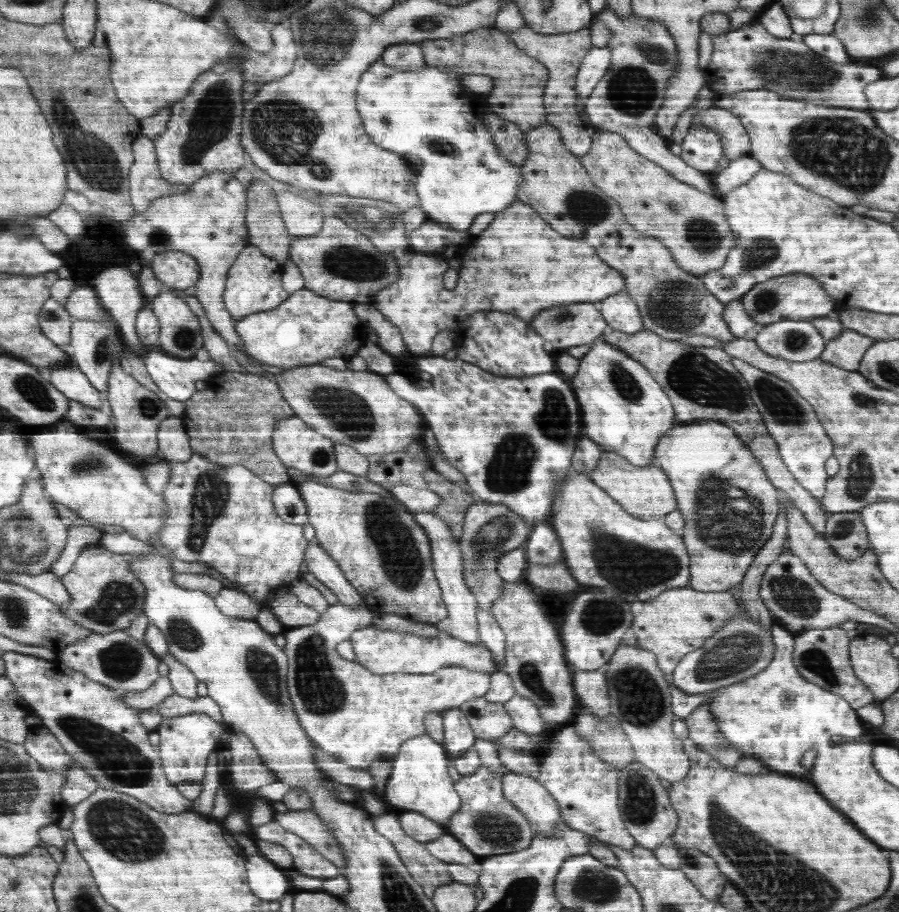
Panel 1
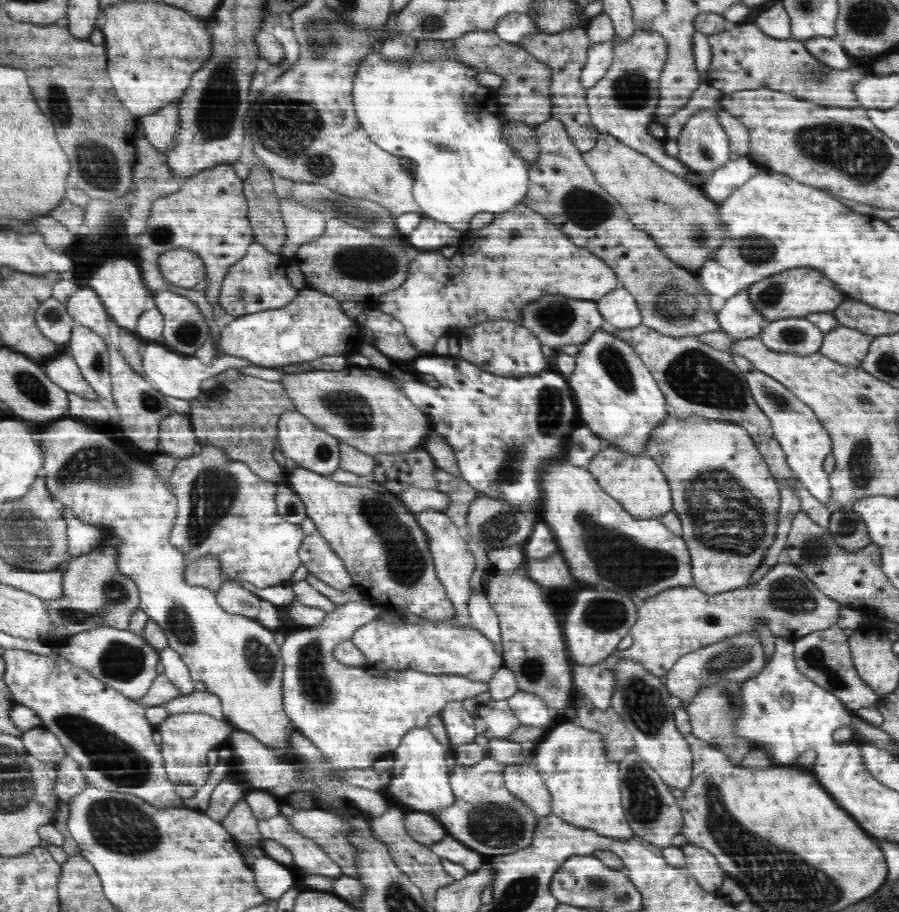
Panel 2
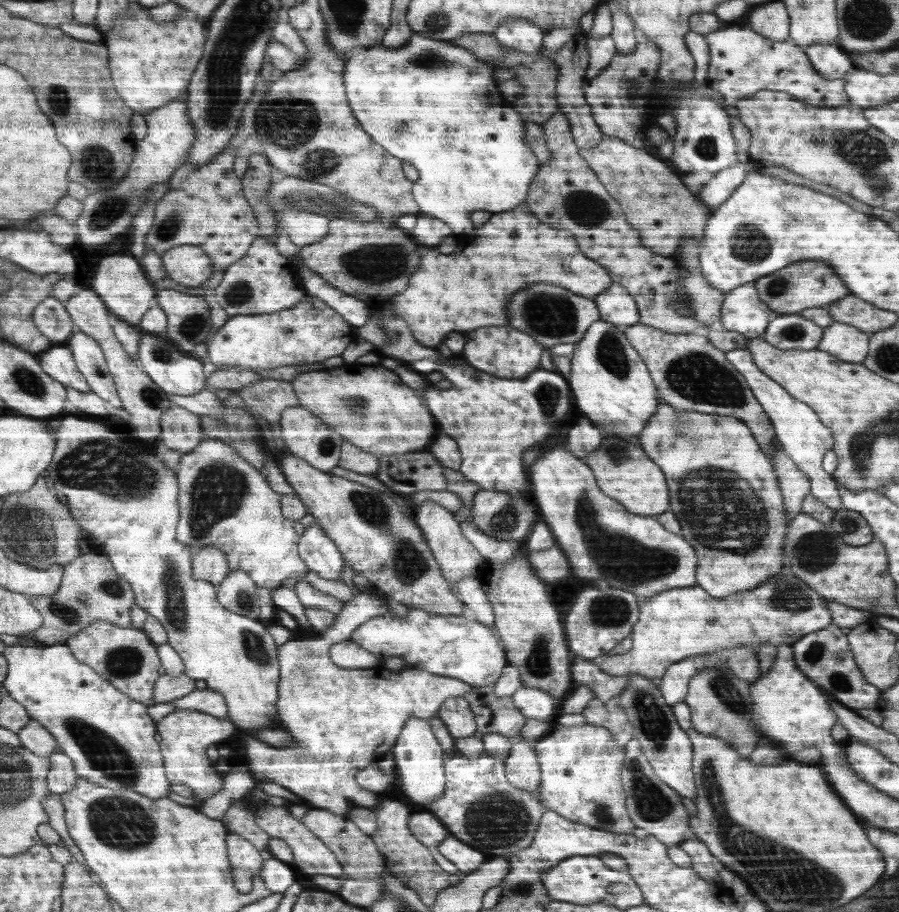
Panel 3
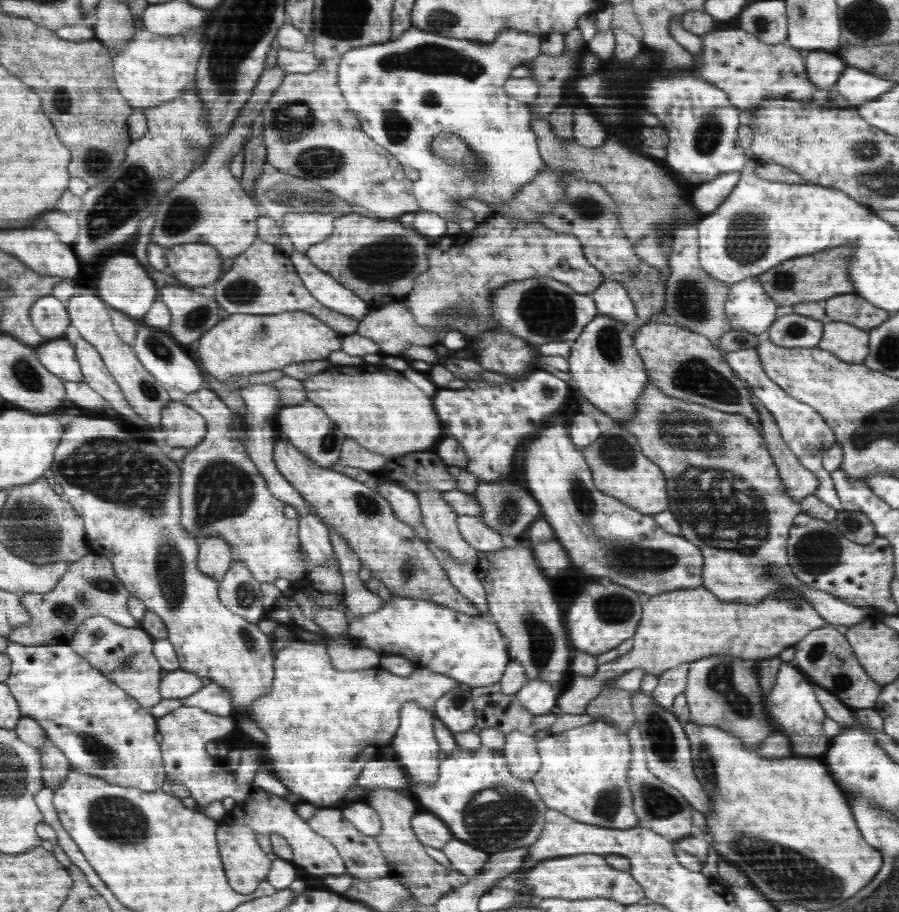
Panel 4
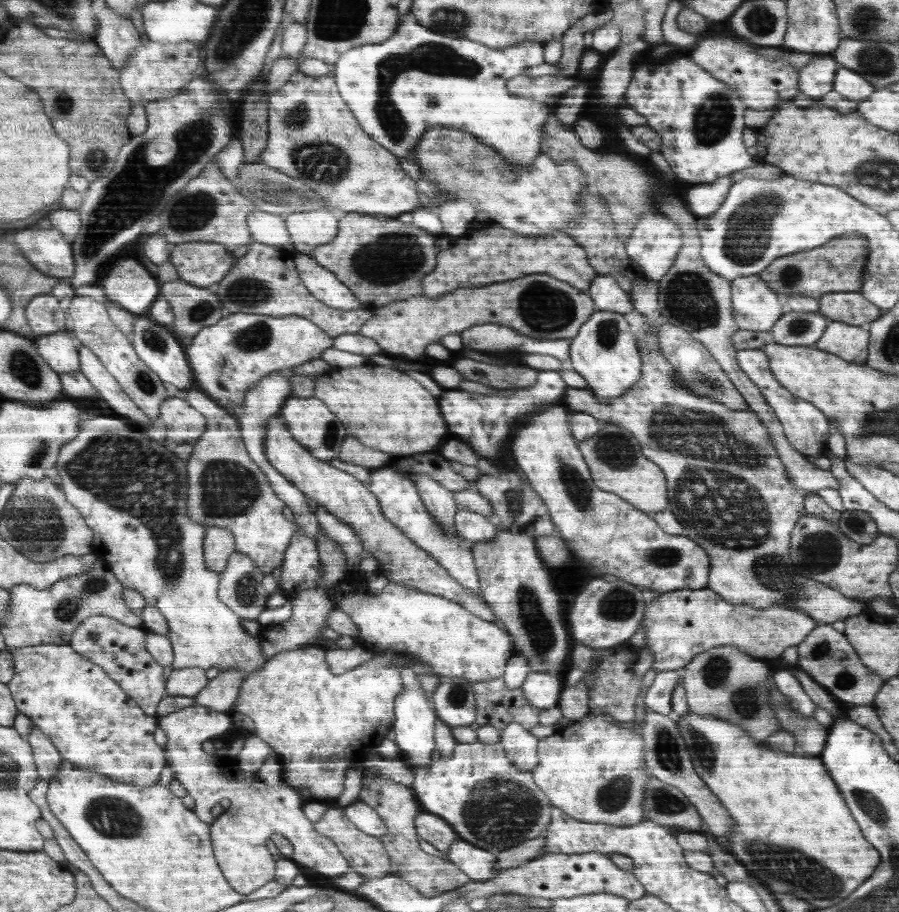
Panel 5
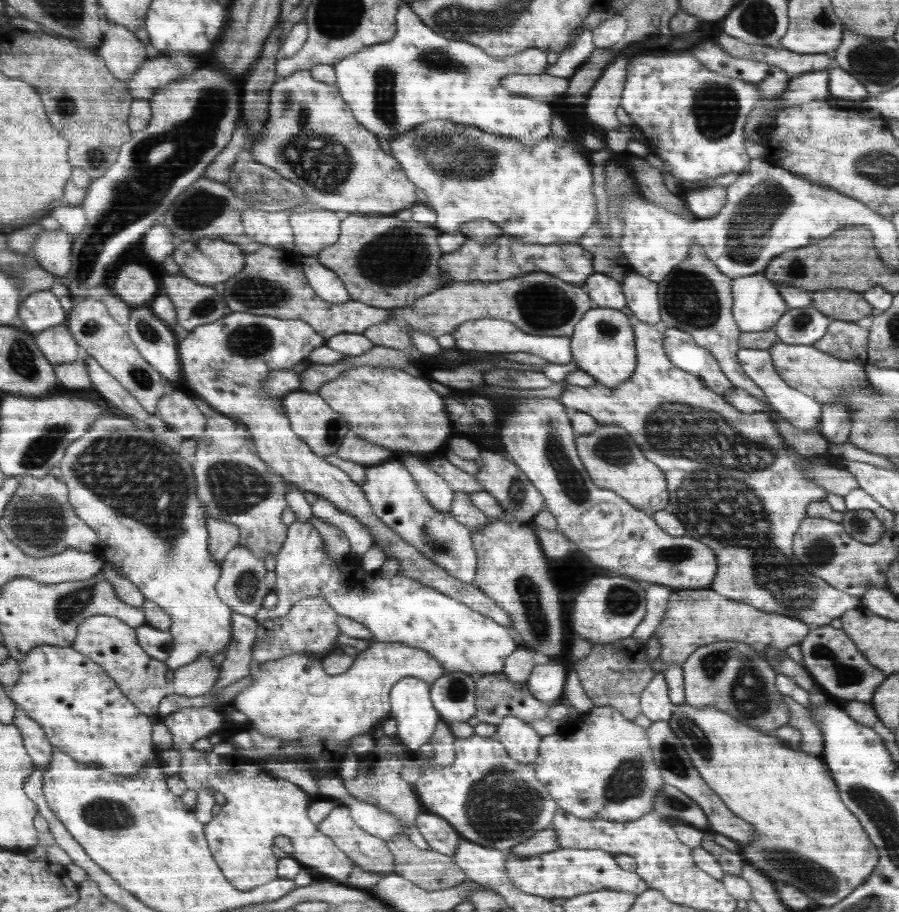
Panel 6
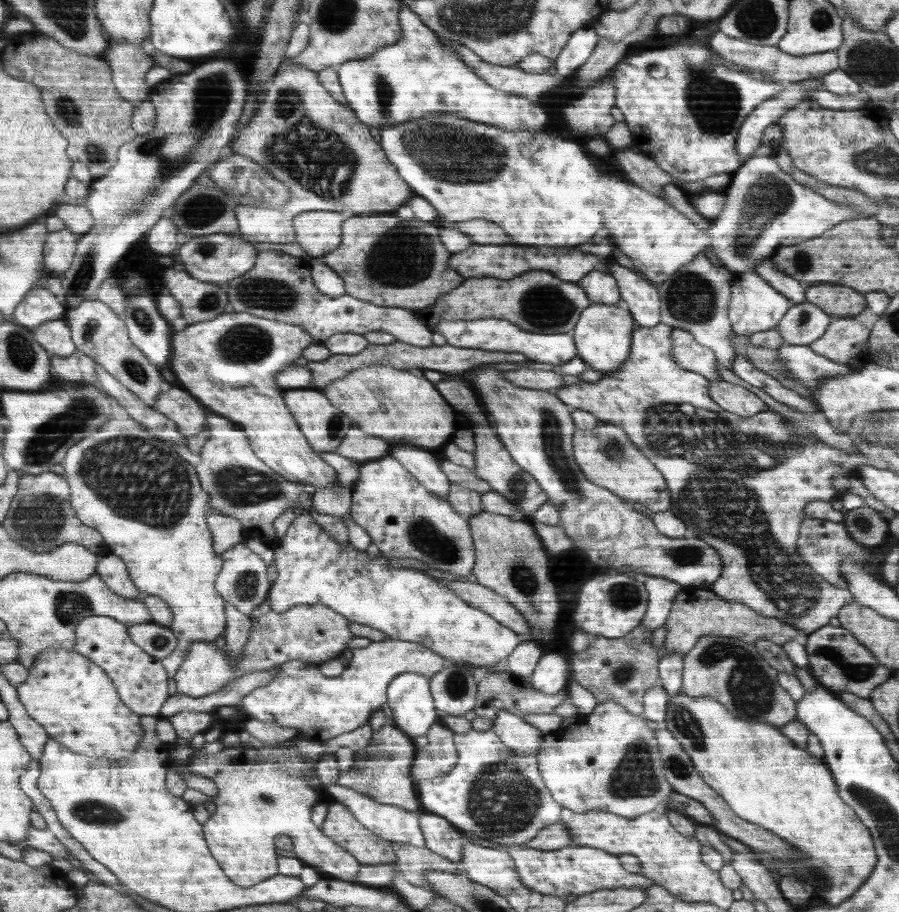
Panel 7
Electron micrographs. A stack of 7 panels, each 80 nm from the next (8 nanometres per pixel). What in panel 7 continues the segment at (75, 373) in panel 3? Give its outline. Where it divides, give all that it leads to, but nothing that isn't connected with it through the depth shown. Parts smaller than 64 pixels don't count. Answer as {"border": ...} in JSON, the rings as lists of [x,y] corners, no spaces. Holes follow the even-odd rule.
{"border":[[[52,319],[33,328],[37,341],[52,358],[68,358],[76,353],[76,345],[71,339],[71,330],[65,319]]]}

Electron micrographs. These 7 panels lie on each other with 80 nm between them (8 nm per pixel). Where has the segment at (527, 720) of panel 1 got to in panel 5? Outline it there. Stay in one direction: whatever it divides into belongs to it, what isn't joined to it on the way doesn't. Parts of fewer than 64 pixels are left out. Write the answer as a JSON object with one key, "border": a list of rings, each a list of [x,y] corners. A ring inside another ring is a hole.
{"border":[[[532,671],[520,687],[530,706],[538,710],[548,710],[557,707],[561,690],[565,687],[563,681],[554,673]]]}

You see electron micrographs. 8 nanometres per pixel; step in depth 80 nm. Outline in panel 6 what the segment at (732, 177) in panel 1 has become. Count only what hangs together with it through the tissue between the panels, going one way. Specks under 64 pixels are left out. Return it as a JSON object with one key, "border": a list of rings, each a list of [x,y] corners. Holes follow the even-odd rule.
{"border":[[[721,185],[703,186],[700,190],[690,190],[686,196],[686,206],[696,218],[708,219],[718,215],[726,202],[727,188]]]}

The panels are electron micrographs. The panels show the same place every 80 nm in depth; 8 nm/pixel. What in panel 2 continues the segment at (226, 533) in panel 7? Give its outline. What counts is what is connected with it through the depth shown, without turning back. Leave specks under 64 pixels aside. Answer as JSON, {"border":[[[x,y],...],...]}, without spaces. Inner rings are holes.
{"border":[[[200,557],[188,565],[186,579],[192,586],[205,586],[217,591],[223,583],[224,575],[221,562],[216,557]]]}

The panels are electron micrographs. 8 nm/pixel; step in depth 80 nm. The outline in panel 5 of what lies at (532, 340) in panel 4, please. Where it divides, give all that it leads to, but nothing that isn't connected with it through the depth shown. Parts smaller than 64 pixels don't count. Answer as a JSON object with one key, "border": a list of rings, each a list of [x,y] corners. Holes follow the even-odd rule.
{"border":[[[531,274],[515,281],[500,282],[484,288],[460,288],[436,300],[410,298],[374,309],[371,320],[359,331],[373,338],[383,352],[415,361],[426,345],[442,340],[448,334],[461,333],[469,326],[496,323],[512,327],[520,334],[535,339],[571,339],[598,308],[587,292],[578,290],[547,274]]]}

